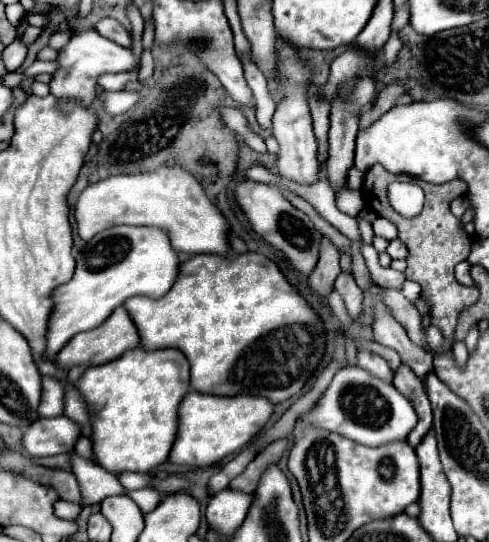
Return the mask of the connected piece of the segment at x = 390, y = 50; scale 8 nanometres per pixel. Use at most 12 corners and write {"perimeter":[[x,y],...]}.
{"perimeter":[[398,31],[392,32],[384,45],[385,64],[398,60],[403,46]]}

